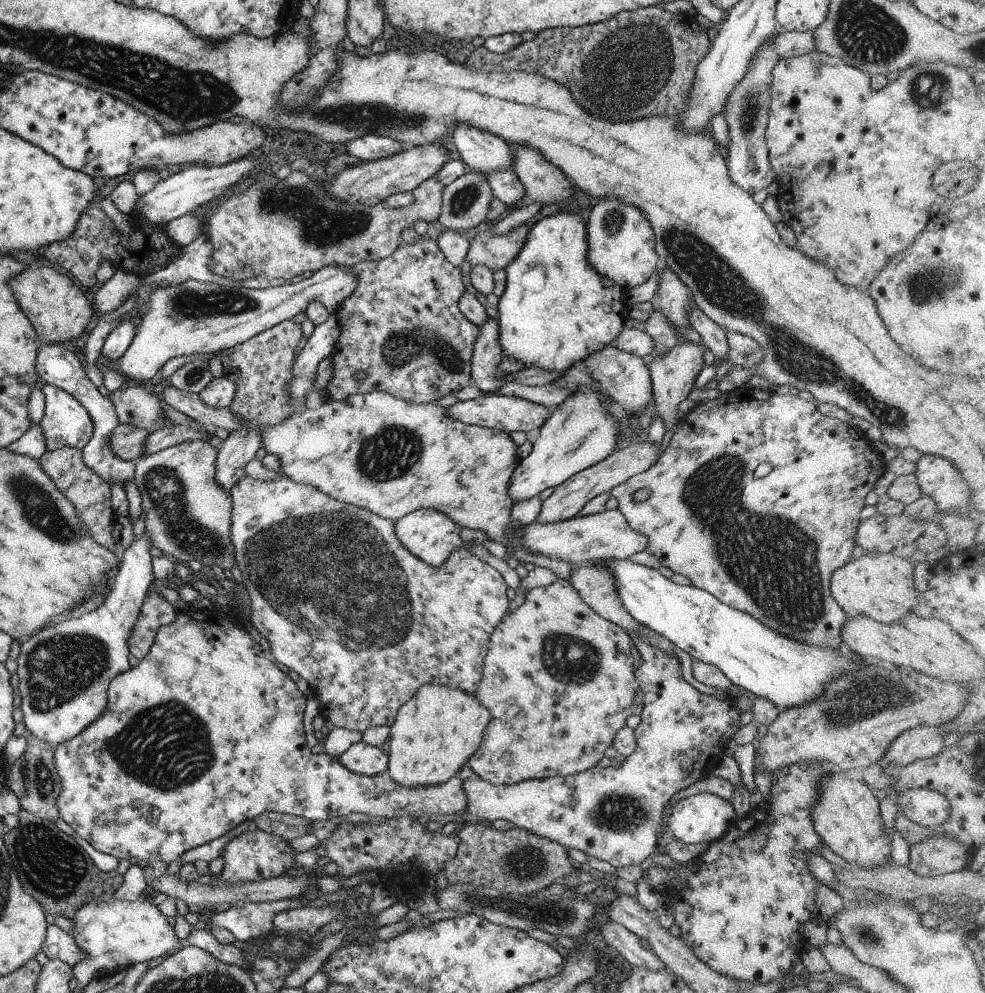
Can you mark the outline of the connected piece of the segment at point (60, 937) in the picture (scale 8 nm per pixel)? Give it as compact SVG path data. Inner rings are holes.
M55 924L48 925L45 930L45 940L41 942L41 953L49 960L65 962L69 967L75 966L85 958L85 952L81 952L71 935L60 930Z

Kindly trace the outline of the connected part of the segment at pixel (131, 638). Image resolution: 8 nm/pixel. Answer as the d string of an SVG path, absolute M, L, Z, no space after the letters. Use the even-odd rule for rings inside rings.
M148 590L139 608L137 620L127 634L128 652L141 661L155 639L156 630L162 625L171 624L177 613L158 591Z

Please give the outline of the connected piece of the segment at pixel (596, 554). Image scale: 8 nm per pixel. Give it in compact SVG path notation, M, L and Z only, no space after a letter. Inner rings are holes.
M617 509L604 510L588 516L575 516L553 524L541 524L534 520L521 528L520 540L521 546L531 554L537 552L553 560L565 560L573 566L603 558L629 559L631 555L645 550L647 546L647 536L632 530Z

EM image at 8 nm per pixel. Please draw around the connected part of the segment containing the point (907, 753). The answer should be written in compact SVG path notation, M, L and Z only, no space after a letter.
M917 726L899 734L878 762L885 770L889 764L905 766L915 760L936 756L943 748L943 740L935 726Z

